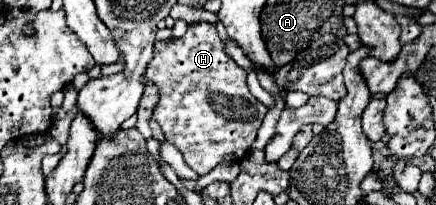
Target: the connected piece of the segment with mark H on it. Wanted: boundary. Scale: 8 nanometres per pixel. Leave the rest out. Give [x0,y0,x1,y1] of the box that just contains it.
[145,24,267,176]

